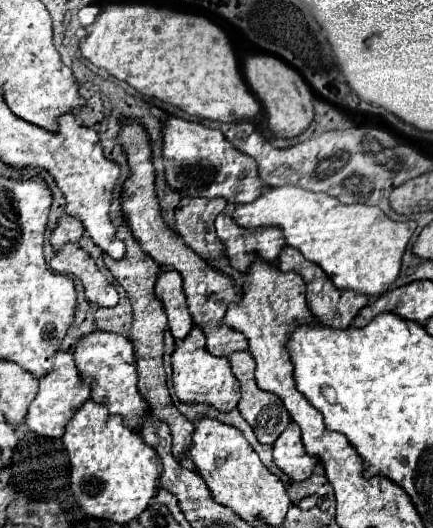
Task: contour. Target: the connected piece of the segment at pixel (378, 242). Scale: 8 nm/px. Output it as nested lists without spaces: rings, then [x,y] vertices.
[[[288,185],[266,189],[256,201],[236,205],[232,217],[238,225],[244,227],[266,227],[266,225],[282,227],[286,243],[296,247],[308,261],[320,265],[338,289],[362,293],[372,299],[378,299],[384,293],[384,285],[390,287],[396,281],[402,267],[402,255],[416,229],[414,221],[394,221],[378,207],[368,207],[362,203],[344,205],[336,197],[330,197],[328,193],[314,193],[302,187],[288,187]]]

